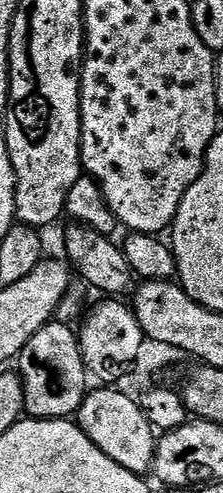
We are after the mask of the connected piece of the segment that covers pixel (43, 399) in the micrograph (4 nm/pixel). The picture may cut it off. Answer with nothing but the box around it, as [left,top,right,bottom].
[19,321,87,419]

